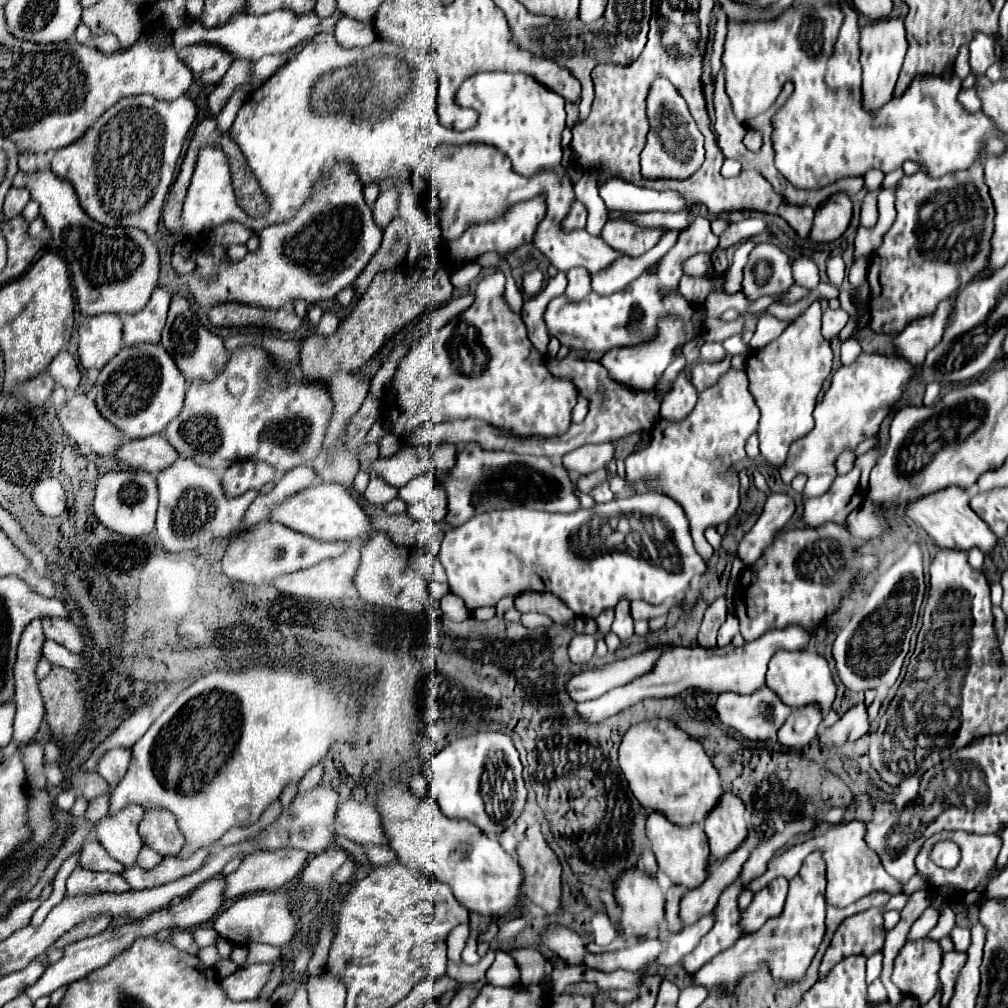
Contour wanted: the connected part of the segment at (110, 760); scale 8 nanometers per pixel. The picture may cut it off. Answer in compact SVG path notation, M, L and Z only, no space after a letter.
M112 748L110 752L106 752L104 756L98 758L98 766L96 766L96 772L110 784L110 786L116 786L126 770L128 770L128 764L130 764L130 758L132 758L132 752L128 748Z

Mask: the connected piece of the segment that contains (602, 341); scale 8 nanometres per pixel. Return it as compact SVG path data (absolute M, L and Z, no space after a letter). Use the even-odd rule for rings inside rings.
M696 216L690 228L680 232L680 238L676 246L670 248L670 252L658 262L658 272L648 274L644 272L638 280L634 280L630 286L626 286L622 292L610 294L610 296L598 296L596 292L590 292L580 302L570 302L566 296L554 298L546 312L544 320L548 326L548 334L558 338L560 344L568 348L578 348L586 352L606 352L618 346L632 346L646 342L656 332L656 320L660 316L672 314L690 318L692 306L684 300L682 294L678 294L678 282L682 278L682 262L688 256L700 254L700 252L714 252L718 248L718 236L710 230L710 220L704 216ZM666 290L668 294L662 296L660 292ZM574 318L574 324L572 324Z

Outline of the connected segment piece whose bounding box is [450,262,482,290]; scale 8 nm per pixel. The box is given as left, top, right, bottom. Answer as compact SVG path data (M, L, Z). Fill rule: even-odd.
M466 264L466 266L462 266L460 270L456 270L452 276L450 276L450 282L452 282L452 286L456 288L456 290L460 290L460 288L466 288L478 274L480 274L480 270L482 270L482 266L480 264Z

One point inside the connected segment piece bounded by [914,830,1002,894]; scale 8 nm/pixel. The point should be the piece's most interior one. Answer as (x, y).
(979, 853)

